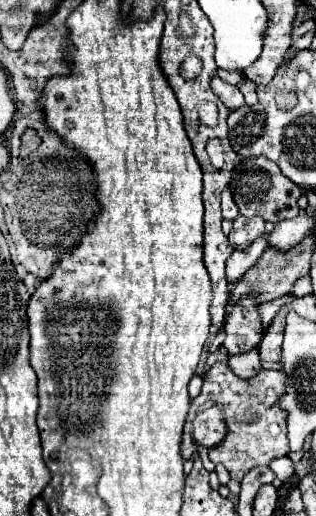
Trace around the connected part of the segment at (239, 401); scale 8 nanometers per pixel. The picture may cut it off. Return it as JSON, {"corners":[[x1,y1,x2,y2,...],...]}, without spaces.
{"corners":[[215,362,211,366,211,370,205,372,203,380,205,380,203,390,197,398,191,400,191,408,189,408,187,422,185,422,185,434,183,434,183,444,181,444,181,456,185,460,193,458,197,452,197,446,193,442,191,424,195,418,195,410,199,410,199,406,207,400,217,400,223,404,225,422,227,422,227,430,229,430,225,440,219,446,209,450,209,460,213,464,223,464,229,470,231,478,241,480,253,466,257,466,257,464,269,466,275,458,289,454,287,418,285,418,285,412,279,408,279,396,285,390,283,372,261,370,255,378,243,380,229,370,227,362]]}

